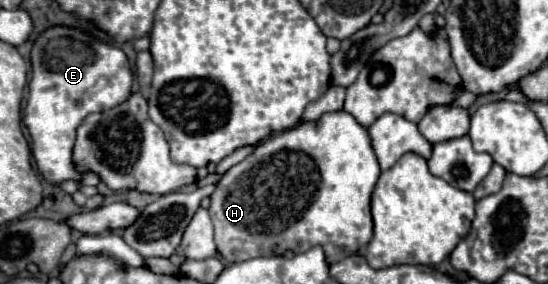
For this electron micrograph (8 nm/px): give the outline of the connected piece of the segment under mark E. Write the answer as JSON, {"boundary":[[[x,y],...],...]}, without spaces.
{"boundary":[[[52,26],[44,30],[42,36],[36,38],[32,46],[32,80],[28,86],[28,104],[24,112],[24,124],[28,126],[28,132],[32,138],[32,154],[34,154],[36,166],[50,184],[60,184],[64,180],[80,180],[84,176],[84,172],[76,170],[72,160],[76,130],[84,122],[84,118],[92,112],[112,110],[114,106],[130,98],[134,74],[128,64],[128,58],[120,52],[122,52],[120,48],[100,42],[80,28]]]}

